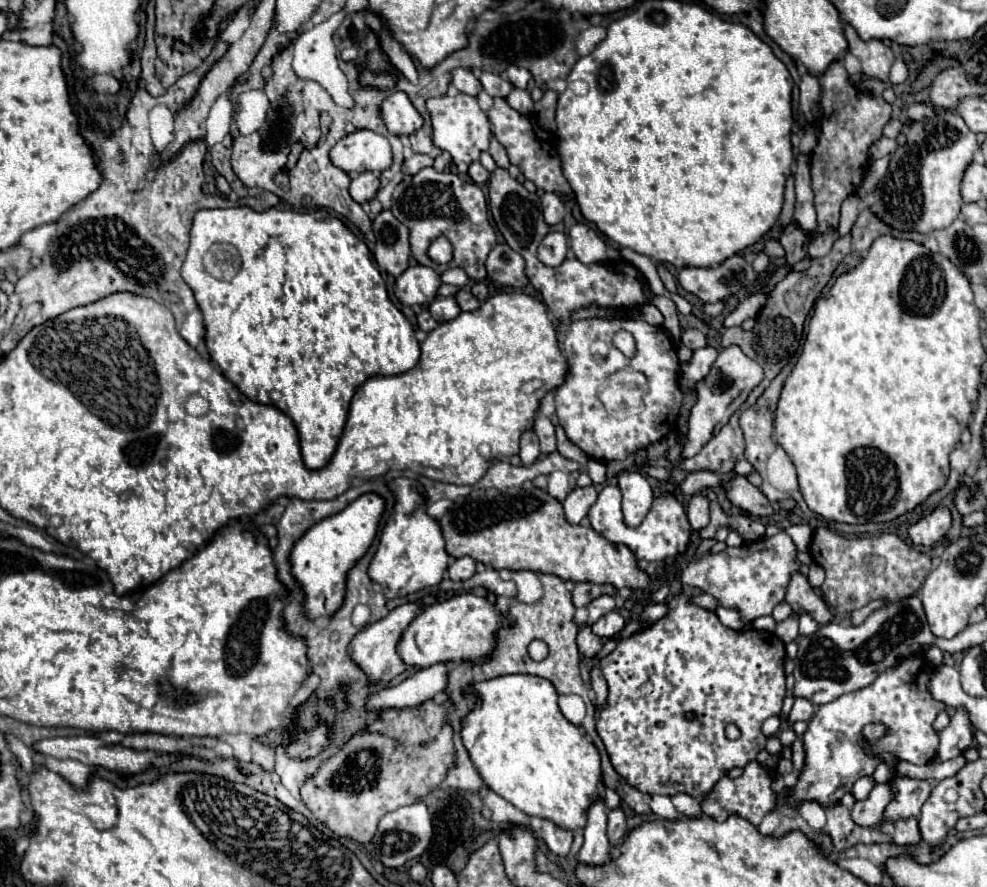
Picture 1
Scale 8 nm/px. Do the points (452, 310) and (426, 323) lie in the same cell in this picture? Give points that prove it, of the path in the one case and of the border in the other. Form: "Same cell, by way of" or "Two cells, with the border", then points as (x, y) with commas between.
Two cells, with the border (426, 307), (428, 308), (428, 311), (430, 311), (430, 313), (432, 314), (432, 317), (439, 324)

